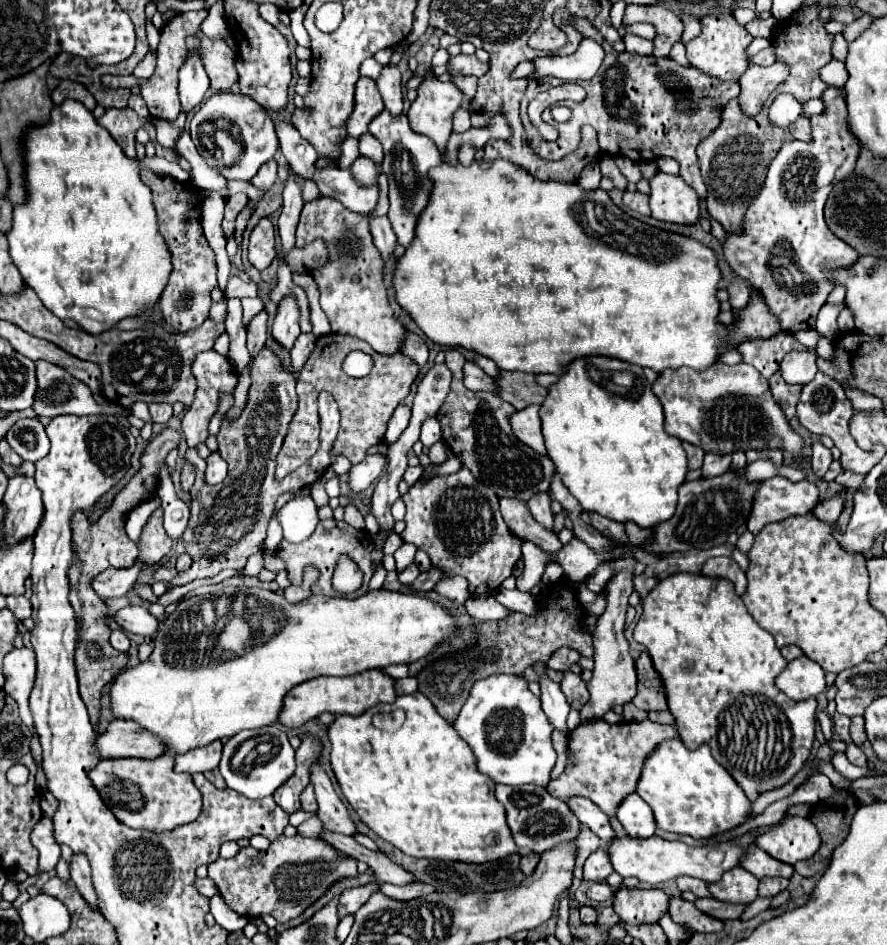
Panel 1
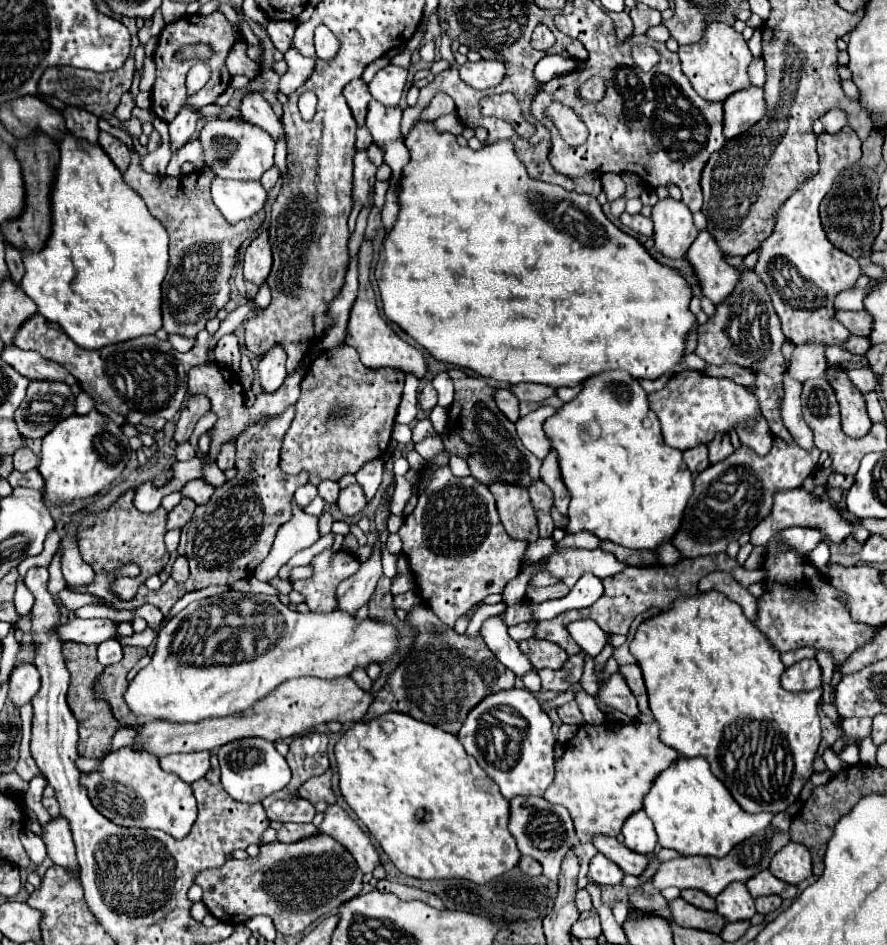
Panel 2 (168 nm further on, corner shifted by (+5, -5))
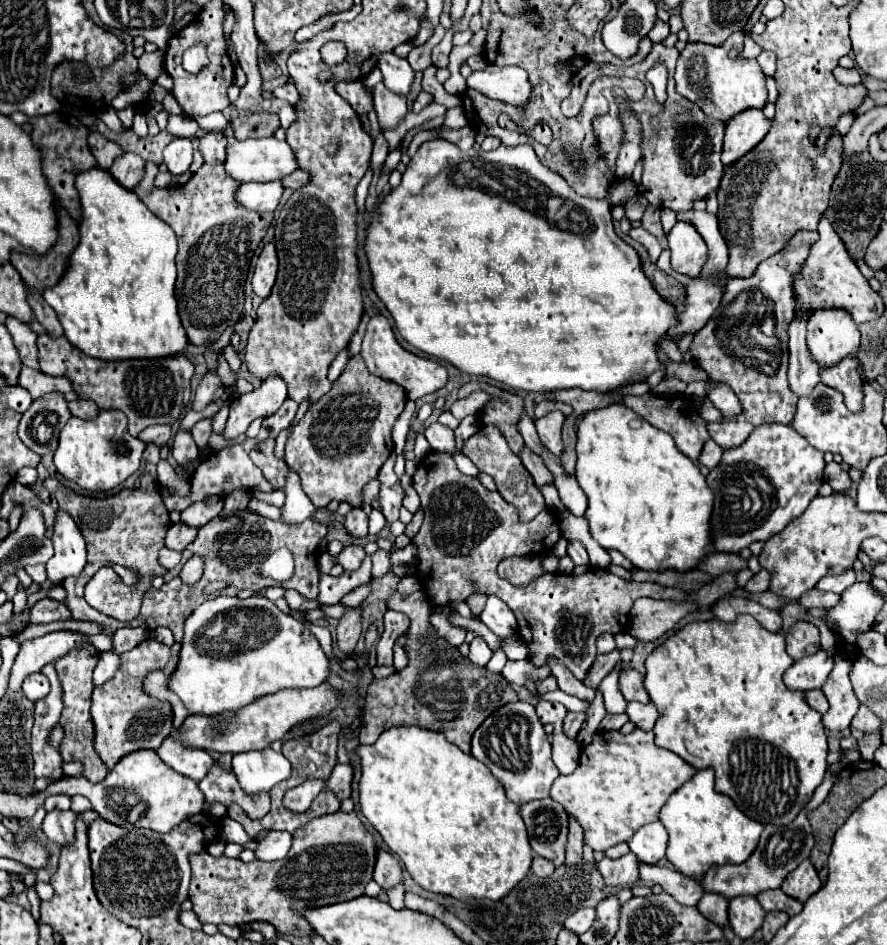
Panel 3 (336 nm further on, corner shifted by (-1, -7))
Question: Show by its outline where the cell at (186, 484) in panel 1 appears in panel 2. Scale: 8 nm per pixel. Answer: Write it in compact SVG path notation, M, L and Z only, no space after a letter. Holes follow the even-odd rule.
M183 498L179 506L175 506L167 516L167 530L181 530L193 516L195 504L189 498Z

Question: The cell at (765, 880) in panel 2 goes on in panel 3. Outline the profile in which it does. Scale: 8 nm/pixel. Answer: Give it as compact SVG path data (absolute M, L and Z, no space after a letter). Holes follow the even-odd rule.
M775 888L769 892L759 892L757 900L761 902L761 906L765 910L785 910L789 916L801 912L801 908L803 908L803 904L799 900L793 900L781 888Z

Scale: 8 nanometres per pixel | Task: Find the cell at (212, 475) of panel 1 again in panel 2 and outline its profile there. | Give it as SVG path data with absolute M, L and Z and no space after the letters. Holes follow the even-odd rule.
M199 480L199 482L189 482L183 490L181 490L181 494L183 494L183 498L189 498L189 500L193 500L195 504L207 504L209 502L209 498L211 498L211 494L213 494L213 486L211 484L207 484L205 480Z

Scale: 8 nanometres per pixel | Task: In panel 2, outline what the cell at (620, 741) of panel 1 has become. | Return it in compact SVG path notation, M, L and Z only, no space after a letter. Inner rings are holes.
M655 722L583 724L565 744L565 754L555 764L555 780L543 798L569 810L577 838L583 844L593 842L599 834L617 836L625 820L643 808L643 798L651 790L655 778L677 758L677 750L659 742L659 726Z

